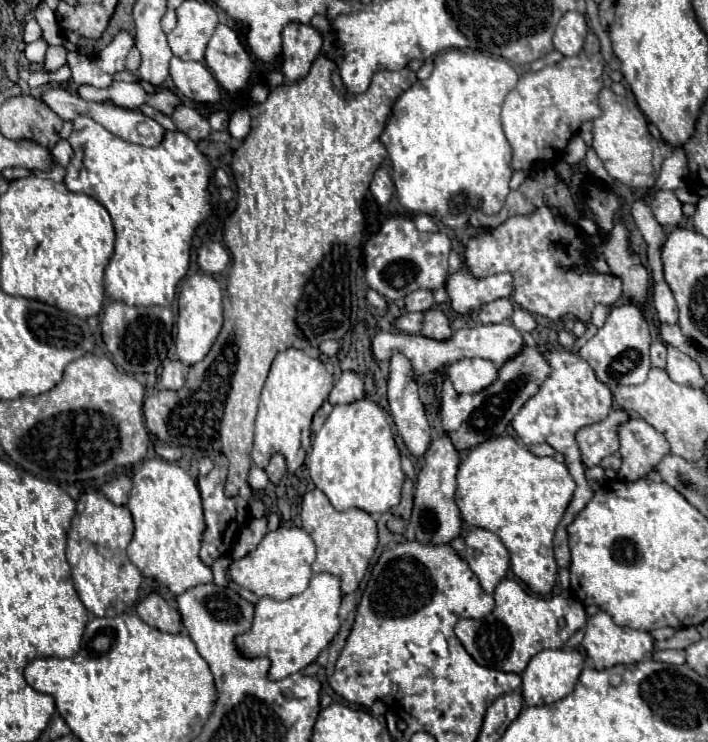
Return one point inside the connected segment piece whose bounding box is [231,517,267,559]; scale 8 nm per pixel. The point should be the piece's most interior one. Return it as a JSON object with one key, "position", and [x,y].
{"position":[250,536]}

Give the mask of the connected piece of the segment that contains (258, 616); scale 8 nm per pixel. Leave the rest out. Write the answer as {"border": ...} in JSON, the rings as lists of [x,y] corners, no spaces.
{"border":[[[329,573],[313,575],[309,587],[301,595],[295,595],[285,601],[261,597],[259,603],[255,605],[255,617],[251,629],[243,635],[237,635],[235,645],[247,659],[267,657],[271,661],[267,673],[271,681],[285,679],[311,665],[317,659],[317,655],[331,643],[331,639],[339,631],[339,617],[337,617],[339,603],[341,603],[339,579]]]}

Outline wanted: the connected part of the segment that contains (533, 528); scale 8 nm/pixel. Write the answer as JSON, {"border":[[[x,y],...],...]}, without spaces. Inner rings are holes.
{"border":[[[501,435],[483,441],[461,461],[461,481],[457,481],[455,503],[467,525],[483,527],[499,535],[509,549],[513,573],[533,593],[545,595],[553,589],[557,575],[551,541],[573,499],[573,491],[575,481],[565,463],[553,457],[537,457],[511,435]]]}

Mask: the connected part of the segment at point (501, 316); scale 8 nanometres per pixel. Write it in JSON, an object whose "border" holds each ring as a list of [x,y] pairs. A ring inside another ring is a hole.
{"border":[[[495,299],[477,311],[481,323],[503,323],[509,321],[513,313],[513,303],[509,299]]]}

